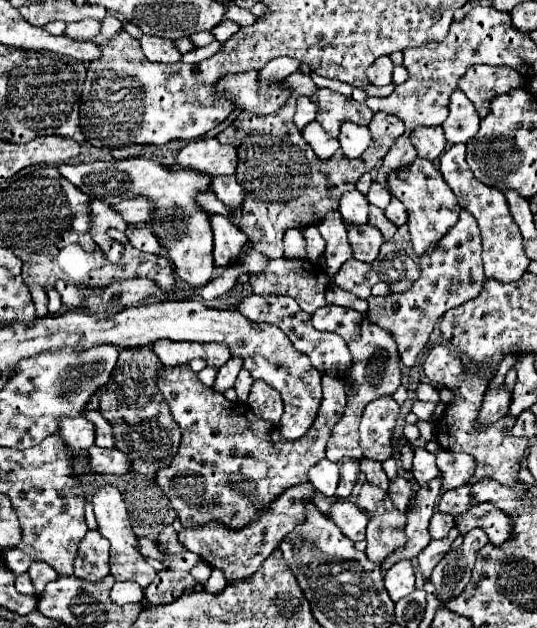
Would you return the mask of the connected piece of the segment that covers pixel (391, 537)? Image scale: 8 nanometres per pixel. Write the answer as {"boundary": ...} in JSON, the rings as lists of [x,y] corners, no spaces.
{"boundary":[[[364,483],[364,487],[358,493],[356,505],[370,513],[366,529],[366,555],[378,563],[384,563],[384,559],[392,551],[406,543],[406,513],[394,509],[388,493],[380,487],[374,487],[372,483]]]}

